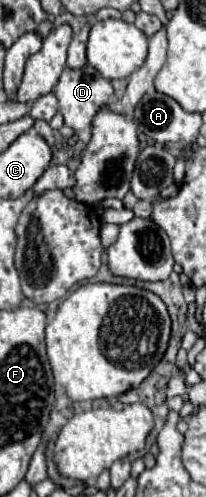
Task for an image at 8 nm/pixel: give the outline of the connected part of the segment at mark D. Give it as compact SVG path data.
M66 68L60 76L54 94L60 102L60 112L64 116L64 124L74 128L76 132L88 130L98 108L106 106L110 96L114 94L112 84L98 70L72 70Z

